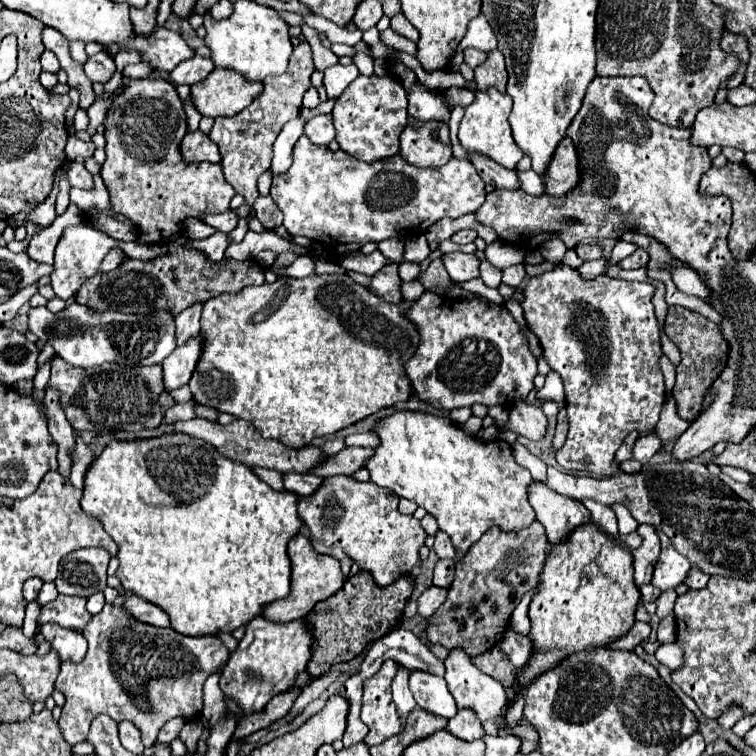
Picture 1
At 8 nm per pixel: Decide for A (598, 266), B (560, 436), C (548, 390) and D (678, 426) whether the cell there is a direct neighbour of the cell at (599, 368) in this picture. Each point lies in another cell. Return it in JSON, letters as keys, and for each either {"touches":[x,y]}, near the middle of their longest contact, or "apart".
{"A":{"touches":[588,278]},"B":{"touches":[568,429]},"C":{"touches":[563,385]},"D":{"touches":[660,412]}}

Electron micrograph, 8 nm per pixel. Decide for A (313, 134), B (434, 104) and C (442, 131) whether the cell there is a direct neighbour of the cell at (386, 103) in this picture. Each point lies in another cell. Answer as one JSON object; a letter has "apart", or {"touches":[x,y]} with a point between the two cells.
{"A":{"touches":[333,126]},"B":{"touches":[407,104]},"C":{"touches":[400,134]}}

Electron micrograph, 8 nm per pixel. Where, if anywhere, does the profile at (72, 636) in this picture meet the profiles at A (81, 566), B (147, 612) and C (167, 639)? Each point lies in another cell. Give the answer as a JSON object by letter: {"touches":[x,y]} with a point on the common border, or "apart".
{"A":"apart","B":"apart","C":{"touches":[83,657]}}

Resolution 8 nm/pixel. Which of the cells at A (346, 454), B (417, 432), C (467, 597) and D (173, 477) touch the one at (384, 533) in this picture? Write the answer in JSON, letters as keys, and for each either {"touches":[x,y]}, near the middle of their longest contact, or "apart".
{"A":{"touches":[338,474]},"B":{"touches":[385,487]},"C":"apart","D":{"touches":[299,515]}}

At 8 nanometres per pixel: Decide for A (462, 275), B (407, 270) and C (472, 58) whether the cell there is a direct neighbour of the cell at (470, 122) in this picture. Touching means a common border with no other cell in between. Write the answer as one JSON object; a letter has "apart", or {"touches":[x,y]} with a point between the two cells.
{"A":"apart","B":"apart","C":"apart"}

